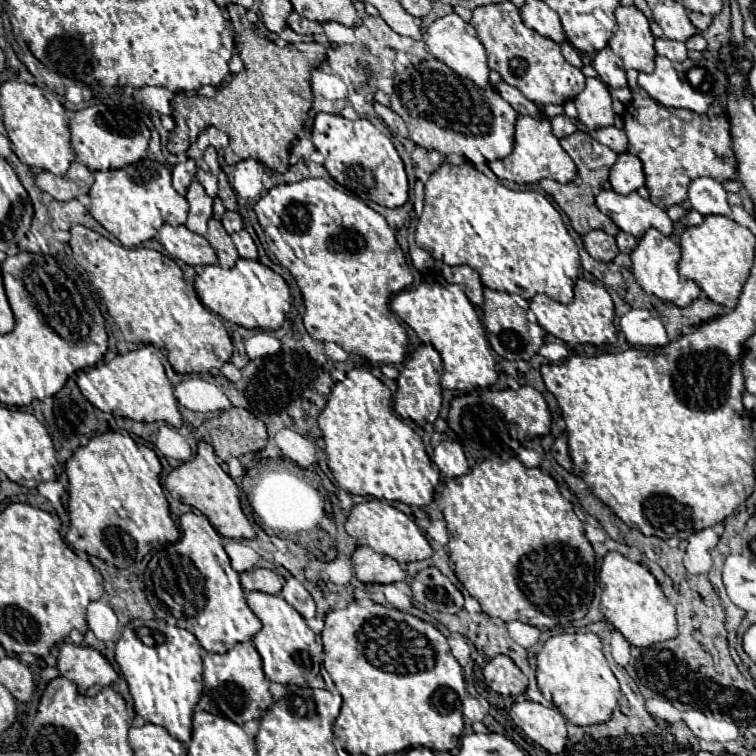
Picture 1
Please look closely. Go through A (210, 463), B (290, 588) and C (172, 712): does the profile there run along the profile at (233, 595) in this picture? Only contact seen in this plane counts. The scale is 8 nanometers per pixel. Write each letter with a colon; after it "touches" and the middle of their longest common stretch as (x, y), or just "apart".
A: touches (207, 520)
B: apart
C: touches (193, 634)

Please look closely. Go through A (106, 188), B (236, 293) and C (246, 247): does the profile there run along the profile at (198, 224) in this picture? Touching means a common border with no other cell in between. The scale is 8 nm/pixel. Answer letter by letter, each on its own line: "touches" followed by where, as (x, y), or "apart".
A: touches (188, 209)
B: apart
C: apart

